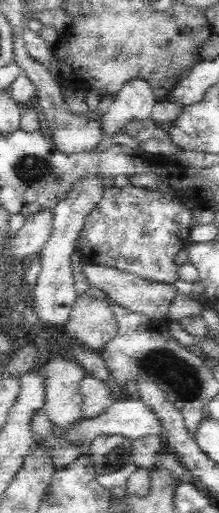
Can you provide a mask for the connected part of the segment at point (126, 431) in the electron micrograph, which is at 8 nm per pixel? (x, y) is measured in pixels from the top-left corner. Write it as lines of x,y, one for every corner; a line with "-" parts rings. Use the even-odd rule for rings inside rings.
129,397
118,402
114,401
103,415
95,419
81,420
74,428
71,433
61,434
60,436
63,440
73,440
75,444
80,444
80,447
84,448
88,447
89,443
93,442
102,434
118,434
131,440
139,440
151,435
160,436
163,430
159,416
152,410
152,407
149,407
148,403
145,403
144,400
140,398
133,399
-
79,440
81,440
81,443

